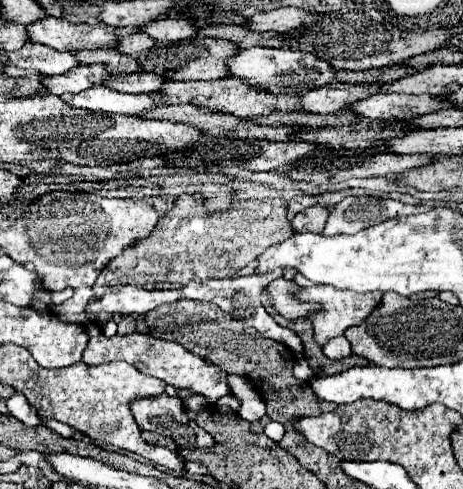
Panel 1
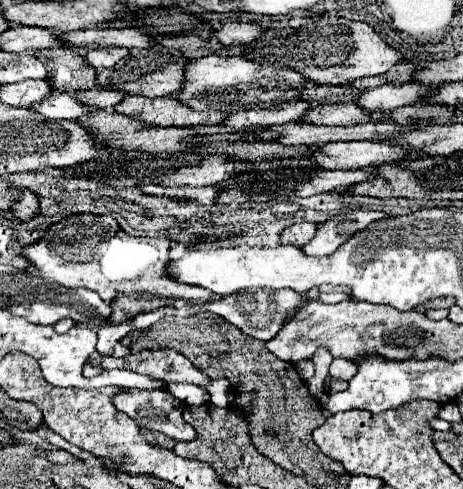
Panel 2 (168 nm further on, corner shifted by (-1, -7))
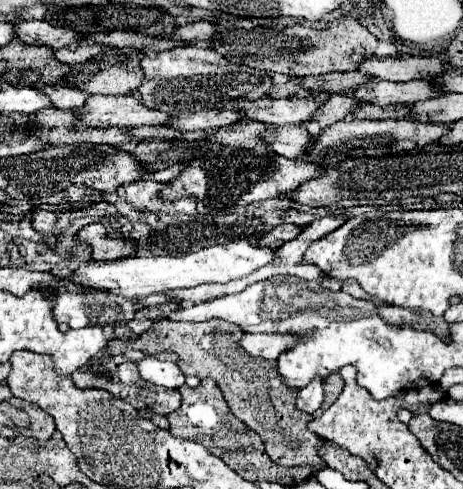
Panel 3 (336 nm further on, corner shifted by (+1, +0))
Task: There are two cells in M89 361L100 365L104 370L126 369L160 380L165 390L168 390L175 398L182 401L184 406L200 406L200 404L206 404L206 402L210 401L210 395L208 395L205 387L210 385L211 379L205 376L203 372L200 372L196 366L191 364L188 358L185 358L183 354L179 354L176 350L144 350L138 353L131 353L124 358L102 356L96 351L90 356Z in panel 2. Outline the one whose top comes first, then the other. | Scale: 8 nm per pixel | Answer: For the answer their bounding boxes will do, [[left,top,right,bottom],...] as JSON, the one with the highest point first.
[[89,349,211,387],[160,381,210,406]]

